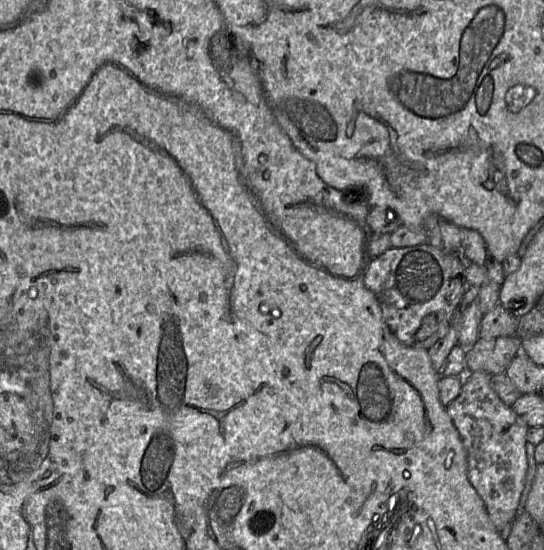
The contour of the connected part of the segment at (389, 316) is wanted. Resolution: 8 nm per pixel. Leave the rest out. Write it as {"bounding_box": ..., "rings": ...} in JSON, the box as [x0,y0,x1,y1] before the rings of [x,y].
{"bounding_box":[364,243,470,347],"rings":[[[429,243],[409,246],[409,247],[403,247],[403,248],[392,247],[392,248],[388,249],[387,251],[385,251],[380,256],[372,258],[372,260],[365,272],[365,275],[364,275],[364,284],[376,296],[379,304],[380,304],[383,319],[384,319],[385,323],[387,324],[387,326],[389,327],[391,332],[396,336],[396,338],[400,342],[402,342],[406,346],[413,347],[414,343],[418,342],[414,339],[414,336],[415,336],[417,330],[420,328],[424,317],[426,317],[429,314],[436,315],[440,331],[444,331],[452,324],[453,319],[454,319],[455,310],[458,308],[458,305],[461,302],[463,295],[470,288],[470,286],[464,276],[464,271],[465,271],[467,262],[465,262],[465,267],[453,267],[453,262],[461,262],[461,259],[463,259],[461,252],[446,253],[446,252],[443,252],[443,251],[431,246]]]}

